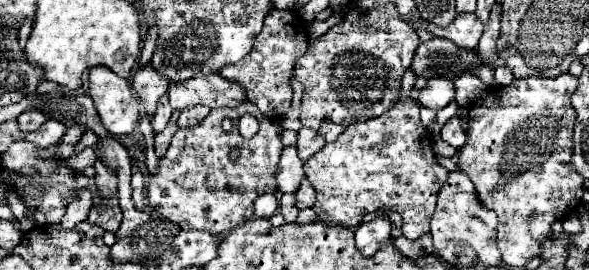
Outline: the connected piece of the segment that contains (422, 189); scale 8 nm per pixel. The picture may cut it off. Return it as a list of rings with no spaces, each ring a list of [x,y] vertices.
[[[410,97],[400,99],[384,115],[352,123],[334,143],[328,143],[304,163],[304,173],[316,189],[312,209],[320,221],[356,227],[366,213],[386,205],[402,215],[402,233],[406,239],[412,241],[430,233],[436,195],[448,171],[438,165],[432,143],[428,143],[428,129],[422,125],[418,113],[418,103]]]

